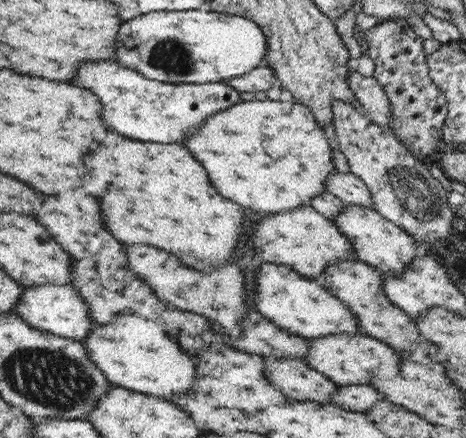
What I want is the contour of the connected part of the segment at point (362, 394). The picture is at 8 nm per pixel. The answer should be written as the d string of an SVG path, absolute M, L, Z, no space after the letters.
M339 385L339 389L331 396L331 404L354 412L364 413L372 410L377 402L382 401L385 394L378 392L372 385Z

